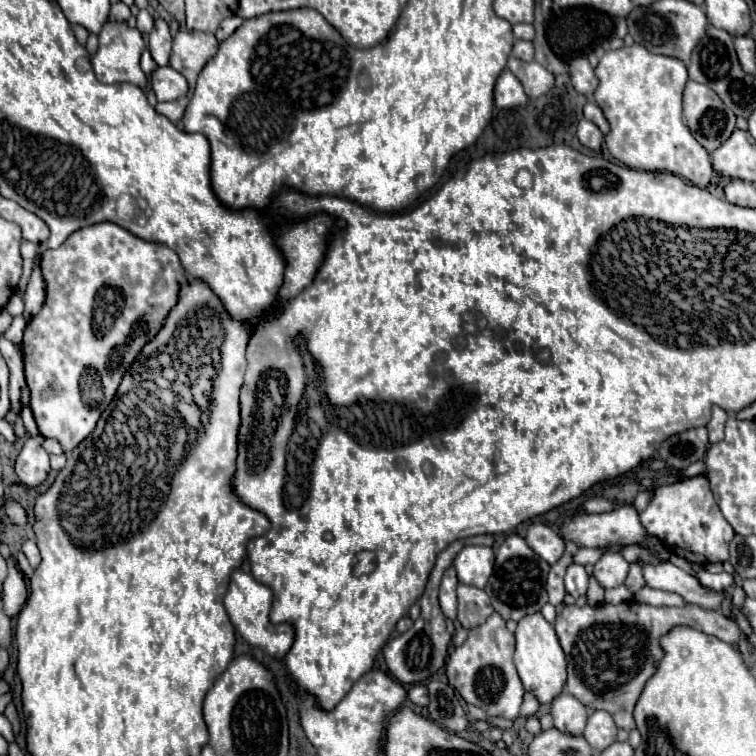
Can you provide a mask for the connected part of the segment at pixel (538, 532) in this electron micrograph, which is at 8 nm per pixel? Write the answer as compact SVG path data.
M532 524L528 528L528 536L526 536L526 542L528 546L538 554L542 556L548 564L556 564L562 554L564 554L564 538L558 536L550 526L546 524Z

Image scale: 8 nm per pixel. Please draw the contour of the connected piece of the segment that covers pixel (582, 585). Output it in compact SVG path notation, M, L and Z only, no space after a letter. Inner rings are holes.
M570 564L568 570L566 570L566 576L564 576L564 584L566 584L566 590L568 590L574 598L586 594L588 574L586 574L584 566L580 566L580 564Z

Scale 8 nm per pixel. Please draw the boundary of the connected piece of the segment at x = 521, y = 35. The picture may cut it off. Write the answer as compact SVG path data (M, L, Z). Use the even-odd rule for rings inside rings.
M514 24L514 38L518 40L532 40L534 38L534 26L532 24Z

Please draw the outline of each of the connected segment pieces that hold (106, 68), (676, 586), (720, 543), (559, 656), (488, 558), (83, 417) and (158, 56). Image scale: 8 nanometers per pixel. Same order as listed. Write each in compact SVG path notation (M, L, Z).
M116 22L104 24L104 28L100 32L98 52L92 58L92 66L94 66L96 78L100 82L106 82L106 84L130 82L130 84L136 84L136 86L144 88L148 78L146 78L146 74L140 68L142 50L144 50L144 40L142 40L142 34L136 28L128 28L124 22L122 24L116 24Z
M662 562L654 566L646 564L642 566L642 572L650 588L676 592L684 598L686 604L696 604L704 610L720 610L724 604L726 592L716 592L712 588L702 586L696 576L674 566L672 562Z
M706 476L686 478L676 484L664 484L654 490L654 496L644 512L640 512L640 522L644 528L658 538L672 554L686 558L696 564L710 562L726 562L728 560L728 544L736 536L734 528L722 516Z
M540 612L530 614L530 616L522 618L522 622L518 622L514 664L518 668L524 690L534 694L540 704L550 704L564 690L564 684L566 684L566 656L564 656L564 650L558 642L554 626L548 624Z
M464 546L456 560L454 568L462 584L484 588L494 568L494 550L488 546Z
M100 222L76 230L60 248L44 252L40 268L46 282L46 300L24 330L26 384L40 434L58 440L64 454L70 454L94 430L102 410L114 398L126 366L154 338L158 326L162 326L162 318L166 318L178 298L180 282L188 280L188 274L168 246L136 238L114 222Z
M156 20L154 22L154 28L152 28L150 38L148 38L148 44L150 44L150 52L152 52L154 62L158 66L168 66L170 52L172 52L172 36L170 36L168 24L164 20Z

